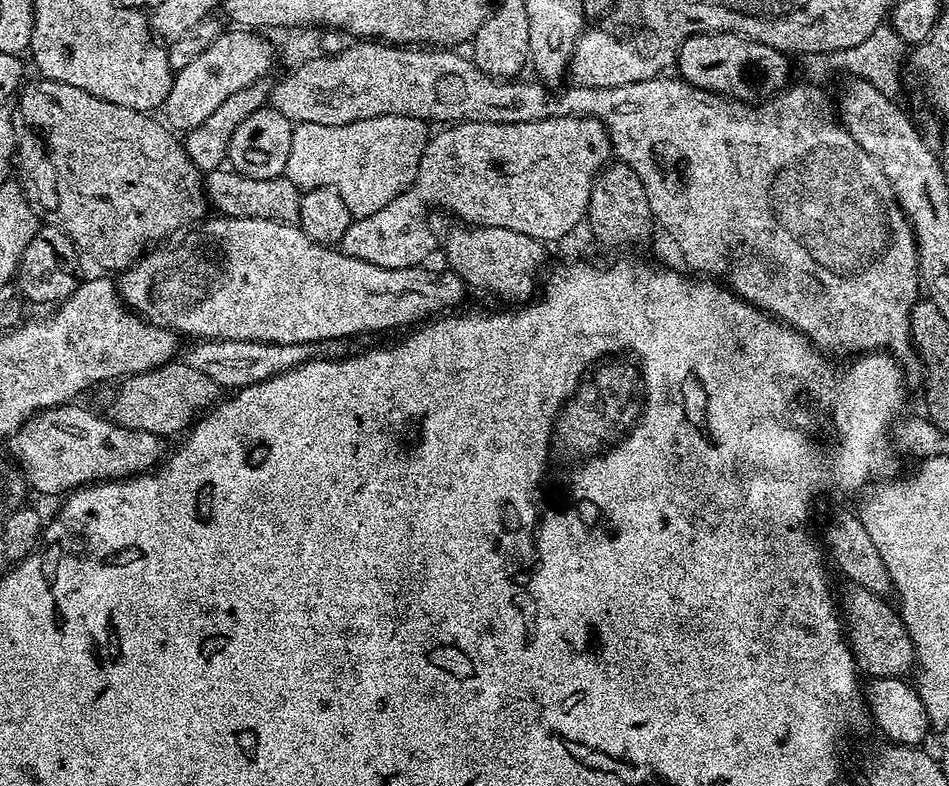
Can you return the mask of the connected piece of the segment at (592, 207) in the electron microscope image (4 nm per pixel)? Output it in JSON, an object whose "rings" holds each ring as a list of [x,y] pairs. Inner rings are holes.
{"rings":[[[618,160],[609,163],[600,171],[590,190],[586,224],[592,227],[593,238],[601,240],[604,244],[640,244],[651,234],[652,228],[654,229],[654,221],[650,210],[650,202],[646,198],[642,178],[638,178],[638,174],[634,174],[634,170],[630,170],[630,166],[626,166]]]}

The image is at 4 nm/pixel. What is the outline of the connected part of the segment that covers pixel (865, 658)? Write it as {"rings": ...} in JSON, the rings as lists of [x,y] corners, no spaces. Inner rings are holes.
{"rings":[[[849,583],[842,596],[842,620],[846,625],[846,639],[856,660],[856,667],[868,678],[907,677],[916,668],[916,651],[899,611],[887,603],[885,597],[862,586]]]}

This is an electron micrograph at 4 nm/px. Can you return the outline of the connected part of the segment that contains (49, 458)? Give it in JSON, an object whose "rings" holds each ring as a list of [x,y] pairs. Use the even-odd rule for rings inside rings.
{"rings":[[[80,402],[59,404],[56,408],[37,412],[8,437],[7,455],[23,472],[33,493],[63,497],[102,480],[127,480],[142,472],[153,471],[165,459],[165,437],[146,430],[123,428],[96,412],[83,408]]]}

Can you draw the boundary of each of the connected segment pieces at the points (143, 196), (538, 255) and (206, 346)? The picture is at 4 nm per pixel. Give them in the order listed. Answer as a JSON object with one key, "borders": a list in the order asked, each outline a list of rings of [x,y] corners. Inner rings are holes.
{"borders":[[[[36,78],[36,81],[34,81],[33,84],[31,84],[31,82],[25,83],[18,93],[18,101],[19,100],[21,116],[19,116],[19,119],[22,121],[22,124],[22,119],[24,119],[24,124],[26,127],[28,127],[29,136],[26,137],[25,140],[23,137],[22,143],[18,148],[18,180],[24,189],[24,193],[26,194],[26,198],[30,202],[30,206],[33,208],[33,210],[36,212],[36,215],[40,217],[41,221],[43,221],[45,225],[51,226],[53,228],[61,228],[61,230],[63,230],[63,232],[66,233],[67,236],[75,242],[77,248],[80,249],[81,253],[83,253],[83,255],[87,257],[87,259],[89,256],[90,259],[97,260],[97,262],[100,263],[102,267],[109,268],[109,270],[104,270],[107,270],[109,273],[116,272],[115,274],[123,273],[124,269],[131,268],[132,265],[135,264],[136,261],[144,255],[146,249],[149,246],[155,245],[157,242],[167,241],[164,239],[166,239],[167,236],[171,234],[171,232],[176,232],[179,230],[179,228],[184,228],[187,226],[187,224],[194,223],[195,220],[197,220],[197,222],[200,222],[205,219],[206,213],[204,213],[204,211],[206,211],[207,208],[210,208],[210,200],[206,195],[205,185],[202,183],[202,173],[194,166],[194,162],[186,154],[186,150],[184,149],[181,137],[177,135],[177,133],[173,131],[173,129],[169,127],[167,123],[161,122],[159,119],[157,119],[158,121],[156,121],[155,119],[157,117],[155,115],[149,114],[147,112],[139,112],[138,110],[130,110],[126,106],[114,106],[114,102],[106,102],[102,98],[94,98],[94,94],[86,94],[86,90],[78,90],[78,86],[66,86],[66,82],[54,82],[53,80],[45,80],[43,78]]],[[[456,226],[460,228],[452,228],[448,233],[442,236],[442,252],[444,248],[444,256],[448,259],[447,267],[455,272],[465,285],[476,288],[484,287],[486,291],[493,292],[496,296],[508,300],[504,302],[528,302],[533,299],[534,293],[537,291],[538,280],[536,284],[536,275],[540,272],[540,267],[544,264],[544,248],[545,241],[535,240],[526,234],[518,234],[518,230],[502,230],[502,226],[494,226],[493,228],[474,228],[471,226]]],[[[200,340],[185,356],[183,363],[194,366],[194,370],[214,378],[222,390],[239,390],[266,382],[279,372],[289,372],[299,364],[317,355],[315,344],[279,344],[278,342],[254,342],[253,340]]]]}

